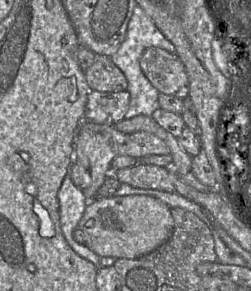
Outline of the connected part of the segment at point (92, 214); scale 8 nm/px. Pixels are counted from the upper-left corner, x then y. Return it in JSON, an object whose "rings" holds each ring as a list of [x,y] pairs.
{"rings":[[[146,195],[110,196],[90,200],[78,227],[88,240],[88,248],[99,257],[136,259],[153,252],[171,237],[174,221],[171,208]]]}

